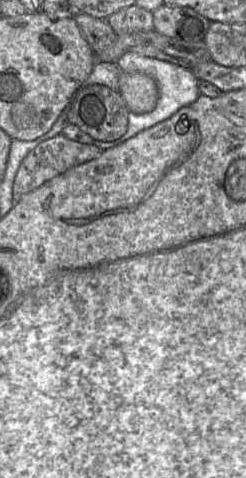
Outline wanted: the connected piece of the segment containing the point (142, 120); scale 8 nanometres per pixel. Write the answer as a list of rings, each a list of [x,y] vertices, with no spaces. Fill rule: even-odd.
[[[127,52],[122,55],[116,62],[121,72],[139,72],[152,77],[158,87],[158,101],[153,111],[143,114],[136,114],[130,111],[128,115],[128,128],[126,133],[119,139],[112,142],[103,142],[94,140],[93,144],[102,151],[113,148],[126,140],[132,138],[141,131],[144,131],[175,114],[179,109],[195,102],[200,95],[199,79],[193,74],[191,69],[158,60],[155,58],[140,55],[136,52]]]

